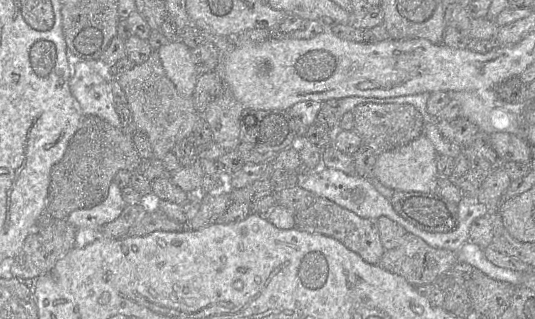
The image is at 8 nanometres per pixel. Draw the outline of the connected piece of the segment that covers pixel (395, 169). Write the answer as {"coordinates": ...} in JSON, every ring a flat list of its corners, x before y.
{"coordinates":[[421,135,405,146,379,154,373,177,394,191,434,193,434,182,439,177,436,168,437,157,431,141,425,135]]}

